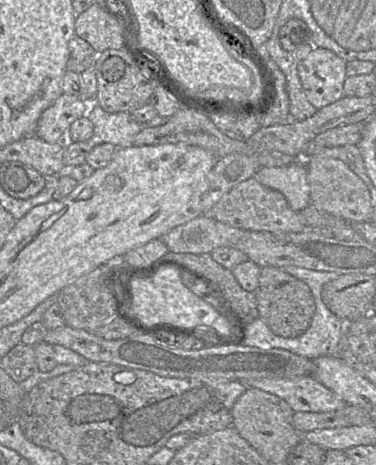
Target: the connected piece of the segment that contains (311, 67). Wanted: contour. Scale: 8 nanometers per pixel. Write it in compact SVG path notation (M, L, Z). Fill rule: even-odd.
M314 47L311 53L298 62L298 72L308 101L320 109L341 99L346 75L346 62L334 52Z

